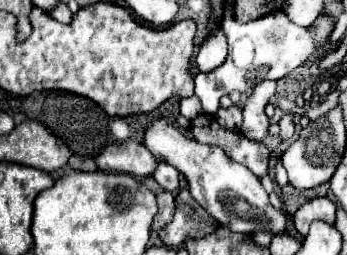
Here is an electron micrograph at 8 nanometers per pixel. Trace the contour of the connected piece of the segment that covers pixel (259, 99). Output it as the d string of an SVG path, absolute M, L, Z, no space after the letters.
M264 80L244 100L244 106L242 106L242 114L244 114L242 132L244 132L246 138L258 140L258 142L262 142L266 138L266 130L268 130L266 106L268 106L268 102L274 94L276 94L276 82Z

